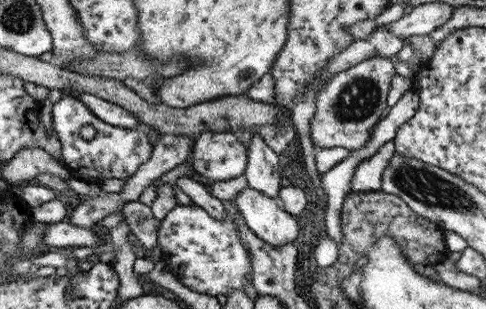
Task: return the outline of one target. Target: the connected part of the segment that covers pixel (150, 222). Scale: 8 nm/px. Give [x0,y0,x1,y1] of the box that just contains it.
[121,201,159,251]

